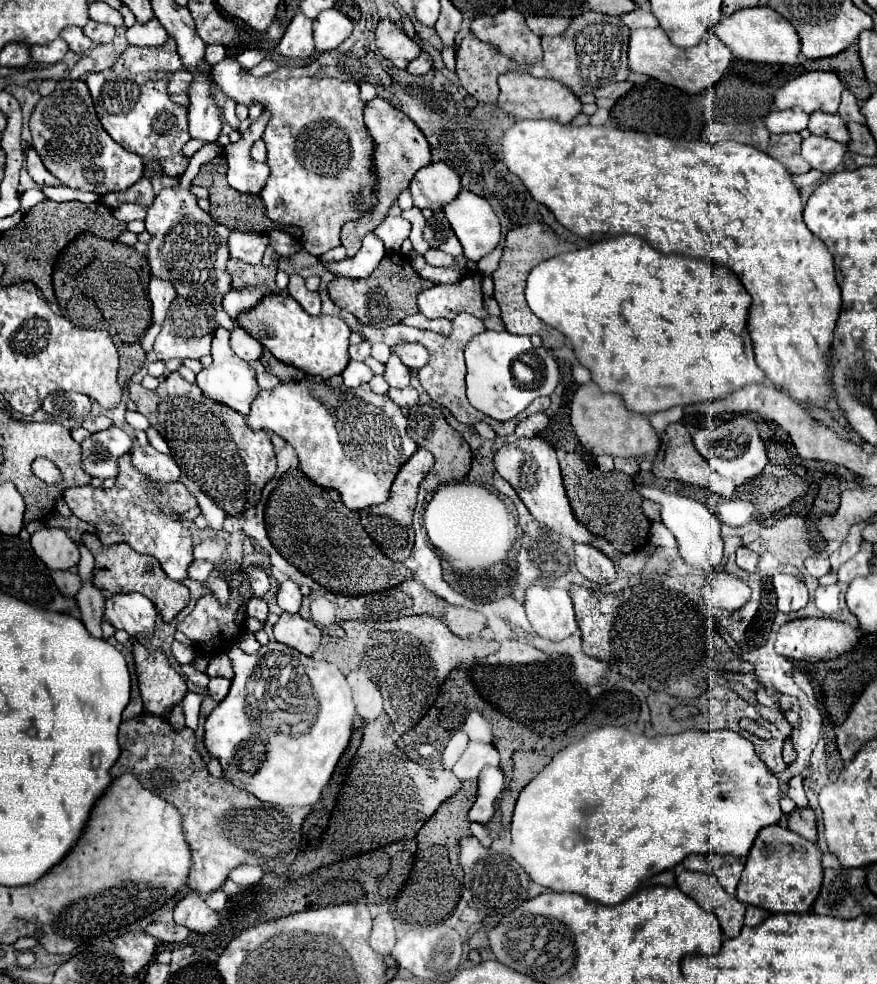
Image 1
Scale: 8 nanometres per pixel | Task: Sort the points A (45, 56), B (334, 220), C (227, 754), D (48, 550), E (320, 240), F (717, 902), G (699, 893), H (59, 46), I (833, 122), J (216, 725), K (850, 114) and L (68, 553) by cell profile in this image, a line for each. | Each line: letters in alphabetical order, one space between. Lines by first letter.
A H
B E
C J
D L
F G
I
K

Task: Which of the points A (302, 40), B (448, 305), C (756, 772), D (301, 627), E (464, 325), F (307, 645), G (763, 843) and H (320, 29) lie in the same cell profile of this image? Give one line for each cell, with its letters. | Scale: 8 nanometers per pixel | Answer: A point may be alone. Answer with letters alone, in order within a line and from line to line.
A
B
C
D F
E
G
H

